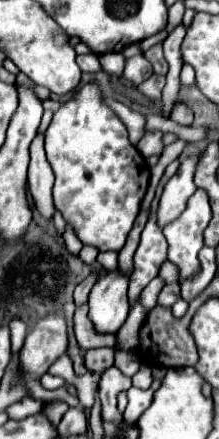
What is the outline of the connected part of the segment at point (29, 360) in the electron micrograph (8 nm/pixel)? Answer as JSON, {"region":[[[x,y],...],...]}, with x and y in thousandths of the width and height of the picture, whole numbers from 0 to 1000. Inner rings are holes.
{"region":[[[251,715],[251,720],[215,720],[215,729],[178,729],[178,738],[160,738],[160,747],[123,761],[114,784],[87,802],[87,829],[78,829],[78,847],[87,847],[87,870],[105,875],[105,884],[123,888],[123,902],[178,916],[224,916],[242,907],[288,907],[297,897],[251,897],[224,893],[187,879],[187,856],[224,843],[224,834],[279,811],[297,806],[306,793],[306,747],[297,747],[297,724],[288,715]]]}

